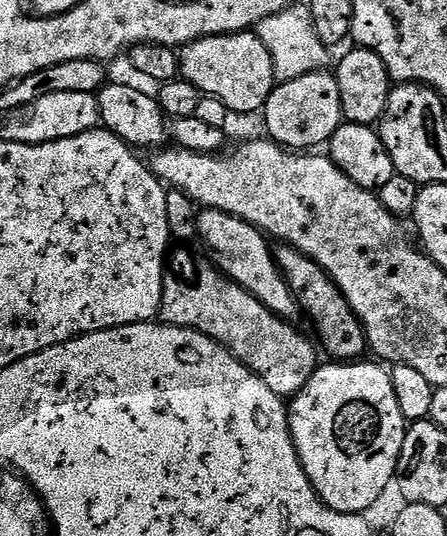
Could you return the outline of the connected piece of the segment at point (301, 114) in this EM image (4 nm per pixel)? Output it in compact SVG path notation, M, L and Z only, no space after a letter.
M326 69L279 82L274 92L266 98L266 105L262 108L261 115L266 122L266 135L279 147L287 148L294 153L306 153L311 149L321 148L318 146L321 143L322 146L329 144L332 133L336 133L336 129L344 122L340 105L340 87L336 85L333 74Z

